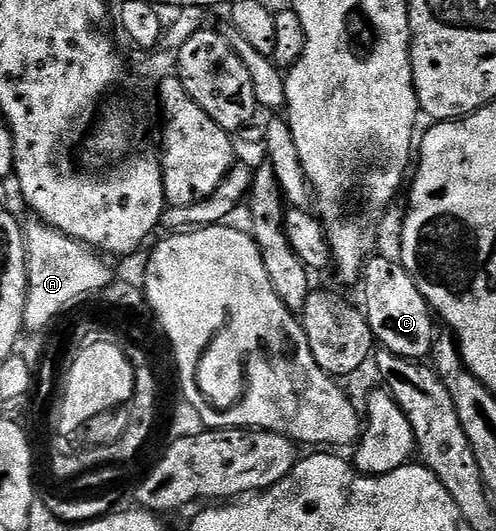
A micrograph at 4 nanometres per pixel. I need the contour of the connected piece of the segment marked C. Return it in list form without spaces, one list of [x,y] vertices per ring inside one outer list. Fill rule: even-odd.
[[[372,255],[361,273],[361,280],[364,280],[363,296],[367,299],[365,315],[375,335],[376,345],[382,351],[391,352],[401,359],[426,361],[437,339],[436,317],[421,290],[417,290],[417,282],[409,270],[405,270],[402,262],[379,255]]]

